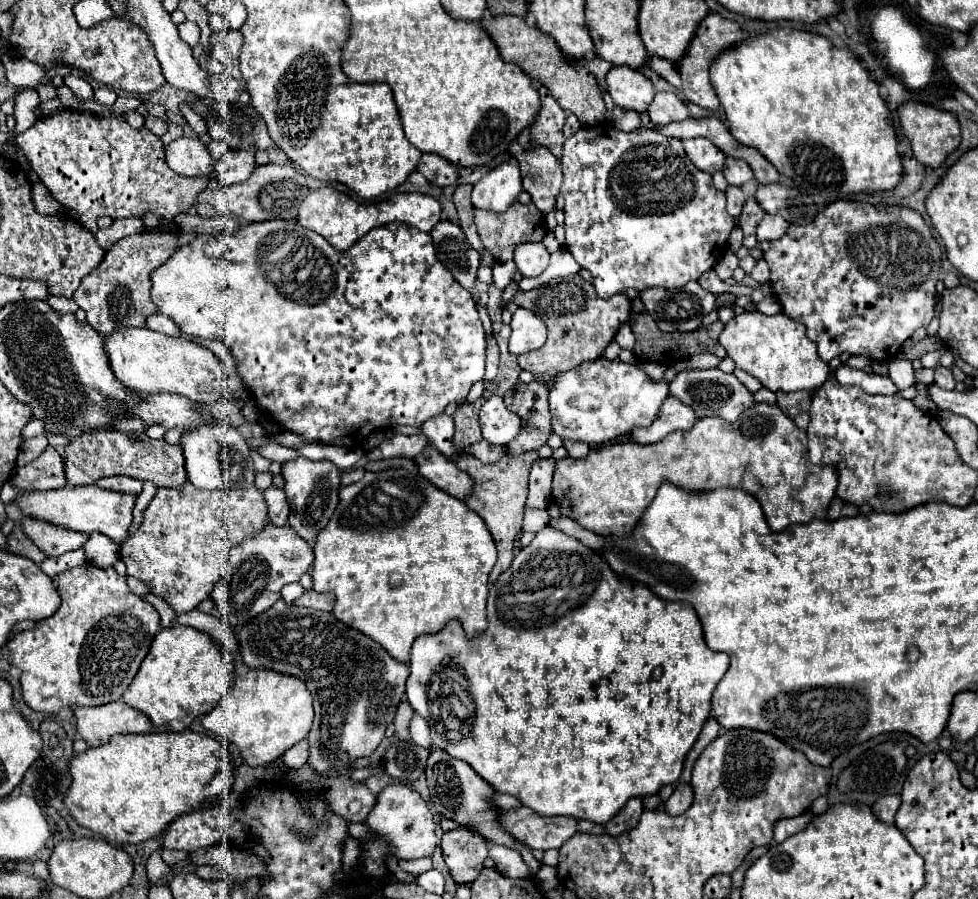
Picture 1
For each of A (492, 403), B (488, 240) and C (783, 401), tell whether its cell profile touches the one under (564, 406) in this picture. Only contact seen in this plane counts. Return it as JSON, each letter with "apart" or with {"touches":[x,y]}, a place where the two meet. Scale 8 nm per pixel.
{"A":"apart","B":"apart","C":"apart"}

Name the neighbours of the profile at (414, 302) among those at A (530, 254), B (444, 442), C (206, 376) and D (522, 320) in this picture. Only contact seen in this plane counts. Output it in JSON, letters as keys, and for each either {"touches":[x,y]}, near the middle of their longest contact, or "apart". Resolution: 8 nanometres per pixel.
{"A":"apart","B":{"touches":[431,418]},"C":{"touches":[241,376]},"D":"apart"}

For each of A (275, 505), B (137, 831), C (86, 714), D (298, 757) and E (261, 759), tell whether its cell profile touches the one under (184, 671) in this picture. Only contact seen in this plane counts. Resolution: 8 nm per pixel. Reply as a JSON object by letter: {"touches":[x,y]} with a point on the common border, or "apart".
{"A":"apart","B":{"touches":[171,731]},"C":{"touches":[140,712]},"D":"apart","E":{"touches":[220,699]}}

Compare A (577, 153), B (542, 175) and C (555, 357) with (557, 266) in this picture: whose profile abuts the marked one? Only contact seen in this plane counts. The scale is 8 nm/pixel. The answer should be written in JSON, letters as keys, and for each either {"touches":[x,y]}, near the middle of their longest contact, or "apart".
{"A":{"touches":[573,256]},"B":"apart","C":{"touches":[561,277]}}

